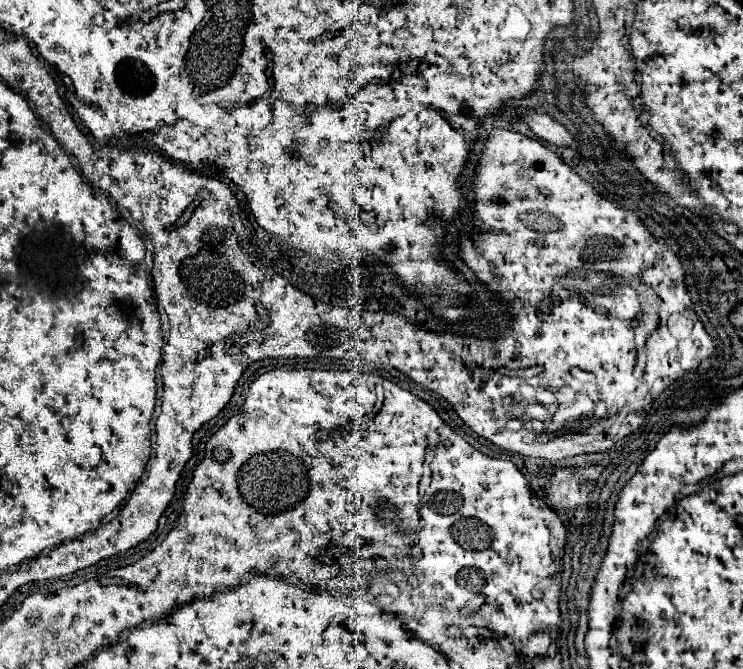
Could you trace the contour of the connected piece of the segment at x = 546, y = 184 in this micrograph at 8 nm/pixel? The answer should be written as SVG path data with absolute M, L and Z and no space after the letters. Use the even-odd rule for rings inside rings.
M494 129L492 135L486 141L486 147L484 147L480 163L478 163L476 183L474 183L474 199L476 199L478 227L474 231L474 239L462 241L462 257L464 257L466 265L476 273L476 277L482 283L486 283L492 291L498 291L500 297L506 303L512 305L512 313L516 317L514 325L504 331L504 337L498 337L494 341L478 341L478 339L466 339L466 337L454 337L454 335L436 335L436 333L420 331L412 323L408 323L404 317L398 317L394 313L384 313L384 365L394 367L394 369L402 371L406 377L410 377L412 381L436 391L450 403L454 411L458 413L458 417L462 421L466 421L466 425L472 431L476 431L478 435L482 435L490 443L498 445L500 449L512 451L512 453L532 455L532 457L550 459L550 461L558 461L558 459L566 459L566 457L574 457L574 455L582 455L582 453L608 451L616 441L638 431L638 427L642 425L644 417L648 415L654 399L658 399L660 393L666 387L672 385L672 381L676 381L684 373L696 371L698 365L704 359L716 355L716 341L708 335L708 331L704 329L702 321L698 319L698 315L694 311L694 303L692 303L692 297L690 297L690 291L688 291L688 285L686 285L686 277L684 277L684 261L674 251L670 251L670 247L664 243L664 239L654 237L650 233L650 229L636 217L636 213L620 207L616 199L600 195L588 181L584 181L576 171L572 171L554 151L544 147L540 141L530 139L522 133ZM648 293L654 293L654 297L656 297L656 303L658 303L660 315L662 315L662 323L660 323L660 329L648 341L648 361L646 361L644 375L634 377L634 367L636 367L634 337L636 337L636 331L634 331L632 323L636 323L638 315L642 315L642 299ZM672 313L680 313L684 317L692 317L692 313L694 313L694 321L690 323L690 329L686 331L684 337L676 337L668 331L666 319ZM534 365L538 365L540 373L536 377L526 377L522 371L526 371L528 367L534 367Z

